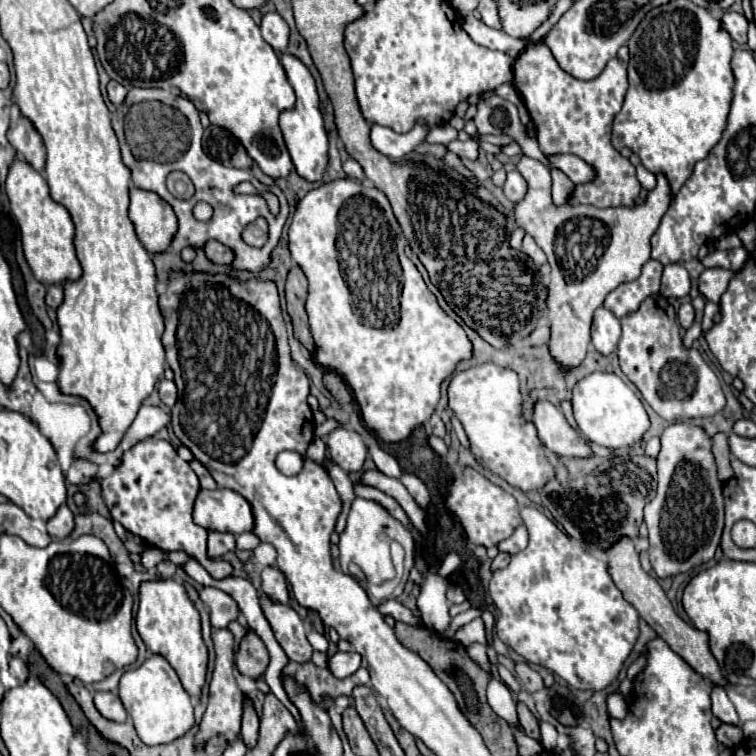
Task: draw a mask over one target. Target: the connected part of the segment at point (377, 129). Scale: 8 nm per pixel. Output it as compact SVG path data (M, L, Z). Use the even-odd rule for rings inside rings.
M417 122L415 128L407 134L397 134L391 128L373 124L371 126L371 144L375 150L385 154L391 160L401 160L405 154L409 154L417 144L425 140L429 132L429 126L425 122Z

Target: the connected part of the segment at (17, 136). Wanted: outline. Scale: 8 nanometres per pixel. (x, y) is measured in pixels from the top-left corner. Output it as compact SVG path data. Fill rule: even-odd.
M19 118L17 124L9 128L7 138L29 166L33 166L37 172L45 170L45 148L37 130L31 126L29 120Z

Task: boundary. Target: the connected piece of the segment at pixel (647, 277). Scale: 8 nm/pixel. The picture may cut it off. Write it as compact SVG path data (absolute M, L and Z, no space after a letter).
M655 260L645 262L641 276L637 280L617 286L605 298L605 308L611 310L617 318L623 318L623 316L639 310L639 306L645 298L649 298L651 294L659 294L661 272L663 272L661 262L655 262Z

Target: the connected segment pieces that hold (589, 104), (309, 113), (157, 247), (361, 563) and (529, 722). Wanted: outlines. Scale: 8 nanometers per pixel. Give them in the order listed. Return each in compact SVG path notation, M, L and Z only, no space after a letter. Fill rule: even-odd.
M545 42L531 44L513 64L515 88L521 94L525 108L535 124L539 148L545 154L575 154L583 158L593 170L595 178L573 190L569 204L591 204L597 208L607 206L633 206L641 192L635 176L635 166L623 158L611 144L611 124L623 106L627 94L627 62L629 50L621 46L617 56L607 62L603 72L593 80L571 78L557 62Z
M283 52L279 54L279 60L285 68L287 80L295 90L297 102L291 110L283 110L283 114L279 116L279 126L285 138L285 146L289 150L289 156L295 164L295 170L299 172L299 176L303 176L309 182L321 180L325 174L325 166L327 166L327 132L323 128L323 118L321 118L321 110L319 110L319 96L317 96L317 88L315 88L315 80L309 72L307 66L303 66L303 62L299 62L299 58Z
M131 188L129 218L135 224L139 242L149 254L163 254L177 234L173 208L155 192Z
M357 496L351 502L351 510L347 516L347 528L339 540L339 550L341 550L339 560L347 560L347 574L349 574L349 566L355 564L363 572L367 584L379 586L395 578L395 568L391 562L391 552L389 552L389 542L393 540L399 542L405 550L405 582L407 582L409 570L413 568L413 552L415 552L415 542L411 538L411 532L401 522L397 522L385 508L381 508L373 500L365 500Z
M517 702L517 716L519 716L519 724L523 726L525 734L531 736L531 738L535 738L535 740L539 740L539 722L529 712L529 708L525 704L521 704L521 702Z

